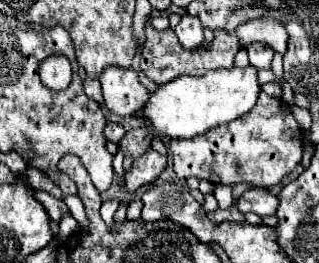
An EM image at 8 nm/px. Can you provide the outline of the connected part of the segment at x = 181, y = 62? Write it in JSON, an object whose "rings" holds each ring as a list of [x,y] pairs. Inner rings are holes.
{"rings":[[[149,20],[145,22],[145,44],[141,46],[141,70],[155,80],[157,84],[165,84],[171,82],[173,78],[179,78],[183,74],[189,76],[203,76],[209,70],[219,70],[219,68],[233,68],[233,58],[239,52],[241,44],[237,40],[235,34],[223,32],[219,30],[215,34],[215,40],[211,42],[209,48],[197,48],[197,50],[185,50],[181,48],[181,44],[177,42],[177,36],[173,32],[173,28],[159,32],[155,30]]]}

